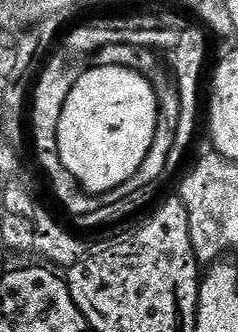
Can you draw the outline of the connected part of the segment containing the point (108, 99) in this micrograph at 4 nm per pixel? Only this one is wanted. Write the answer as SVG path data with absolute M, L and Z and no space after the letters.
M92 66L73 85L57 125L61 165L91 195L106 196L141 169L161 117L155 87L142 71Z

